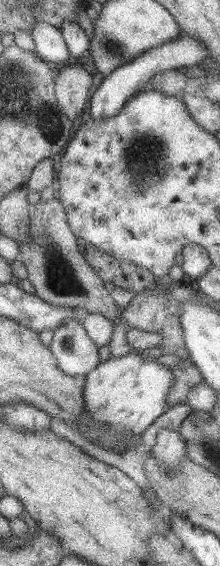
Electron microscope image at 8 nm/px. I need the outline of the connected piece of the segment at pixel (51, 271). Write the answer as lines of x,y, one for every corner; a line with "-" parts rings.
48,200
30,205
28,240
20,242
19,261
24,264
27,279
34,288
33,295
50,305
72,307
85,313
100,313
112,326
118,321
121,312
114,305
110,294
103,287
103,281
84,261
78,251
76,236
70,231
62,204
56,200

